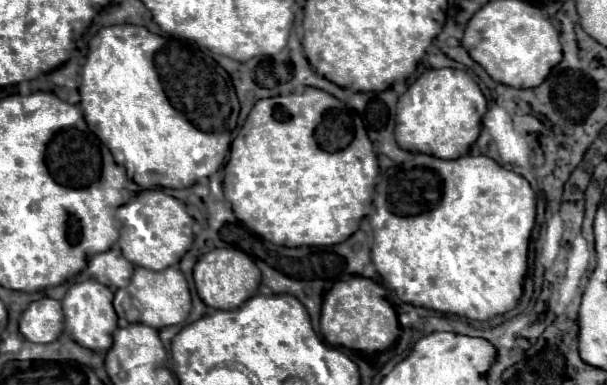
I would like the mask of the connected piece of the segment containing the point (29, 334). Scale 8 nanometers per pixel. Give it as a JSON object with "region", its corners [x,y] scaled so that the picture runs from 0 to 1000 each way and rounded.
{"region":[[[63,777],[33,823],[33,865],[53,891],[86,891],[102,865],[102,792],[92,777]]]}

